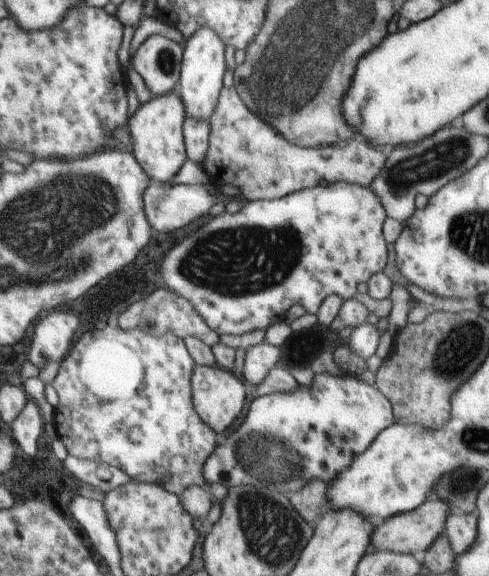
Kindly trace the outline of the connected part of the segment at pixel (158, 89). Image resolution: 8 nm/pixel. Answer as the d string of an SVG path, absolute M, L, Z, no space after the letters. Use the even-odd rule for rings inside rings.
M151 35L131 56L129 63L143 78L152 96L176 90L183 47L162 35Z

